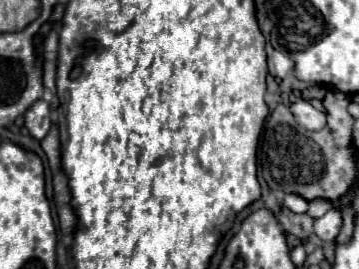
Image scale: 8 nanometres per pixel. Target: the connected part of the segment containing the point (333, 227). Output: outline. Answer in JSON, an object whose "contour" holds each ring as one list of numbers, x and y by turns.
{"contour":[[337,208,329,210,321,218,315,218,313,222,313,232,319,240,335,240,339,230,341,230,341,214]]}

